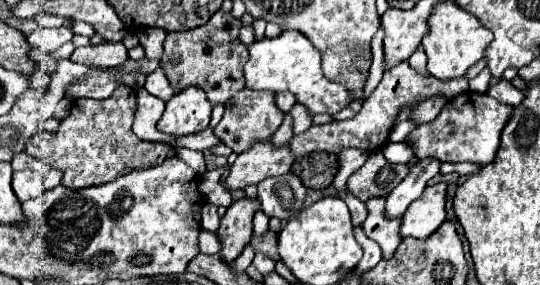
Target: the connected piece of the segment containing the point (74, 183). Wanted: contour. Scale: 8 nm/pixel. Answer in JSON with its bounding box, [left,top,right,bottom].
[25,85,171,189]

